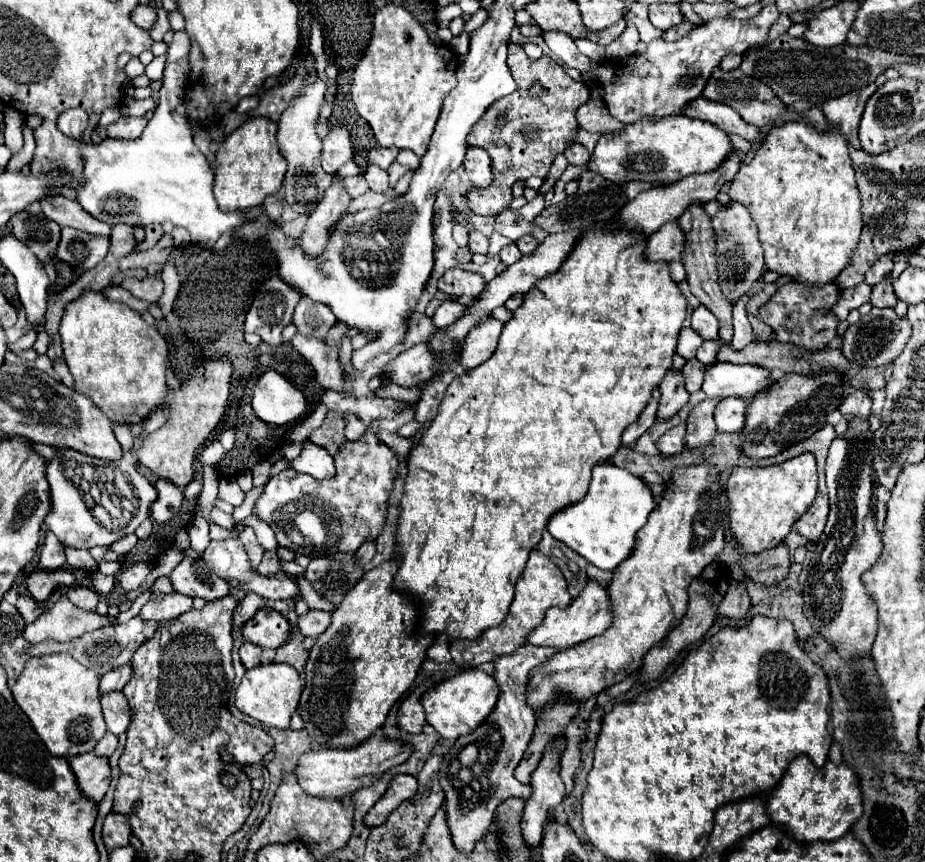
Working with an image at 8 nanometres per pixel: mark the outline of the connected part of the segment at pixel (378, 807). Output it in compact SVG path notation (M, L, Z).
M398 774L390 788L386 790L386 794L370 808L370 812L364 816L364 822L368 826L380 826L388 820L388 816L404 802L404 800L412 800L414 794L418 790L418 780L416 776L408 776L408 774Z

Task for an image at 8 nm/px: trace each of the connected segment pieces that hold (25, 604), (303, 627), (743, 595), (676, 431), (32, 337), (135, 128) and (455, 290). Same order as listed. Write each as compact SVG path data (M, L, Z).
M20 596L18 602L16 602L16 608L18 608L18 612L22 614L22 618L24 618L28 624L34 622L34 620L42 614L40 604L38 604L32 596Z
M308 610L304 616L298 616L298 628L304 636L316 638L328 628L332 614L330 612L320 612L320 610Z
M732 582L724 600L718 604L718 616L742 620L750 612L750 596L746 592L746 586L740 582Z
M678 424L674 428L670 428L662 438L660 438L660 452L664 456L674 456L680 454L684 450L684 434L686 434L686 424Z
M31 329L26 334L24 334L15 344L10 344L8 348L10 348L10 350L16 350L18 346L20 348L19 350L27 350L32 348L37 338L36 335L37 333Z
M120 116L120 120L116 124L110 124L106 128L108 136L112 138L126 138L126 140L134 140L136 136L142 134L144 126L148 124L146 118L132 118L132 116Z
M452 268L438 280L438 290L444 294L456 294L456 296L462 296L462 294L478 296L484 290L484 278L474 272Z

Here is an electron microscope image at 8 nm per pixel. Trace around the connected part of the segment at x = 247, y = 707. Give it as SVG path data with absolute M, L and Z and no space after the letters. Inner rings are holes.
M262 664L246 670L240 686L236 688L236 706L256 718L258 722L274 728L288 728L292 714L296 712L302 692L302 676L288 664Z

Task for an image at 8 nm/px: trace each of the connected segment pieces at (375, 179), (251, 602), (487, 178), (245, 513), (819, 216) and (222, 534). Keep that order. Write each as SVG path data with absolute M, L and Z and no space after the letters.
M370 164L370 166L366 168L364 178L366 178L370 190L374 190L374 192L388 192L388 190L390 190L390 186L388 186L388 172L382 170L382 168L376 166L376 164Z
M250 592L250 594L246 594L242 600L240 600L240 604L236 606L236 612L234 612L234 630L238 632L254 614L256 614L256 610L262 606L262 598L260 596L256 596L254 592Z
M474 146L468 148L464 168L466 168L474 186L486 188L492 184L492 162L490 162L490 156L486 150L474 148Z
M252 488L252 490L246 494L244 502L240 506L234 508L232 516L236 525L252 515L254 502L256 502L258 496L260 496L260 492L262 492L262 488Z
M804 120L784 124L784 128L772 128L764 144L760 144L756 150L752 162L742 166L736 178L730 182L728 196L750 210L760 232L766 270L770 272L790 276L806 286L824 286L838 278L858 248L862 230L860 196L854 180L852 160L848 156L848 142L832 124L824 132L812 128Z
M210 522L210 538L211 540L225 540L228 538L234 538L239 535L239 532L236 530L227 530L225 528L220 528L220 526L216 526L216 524L212 524Z

